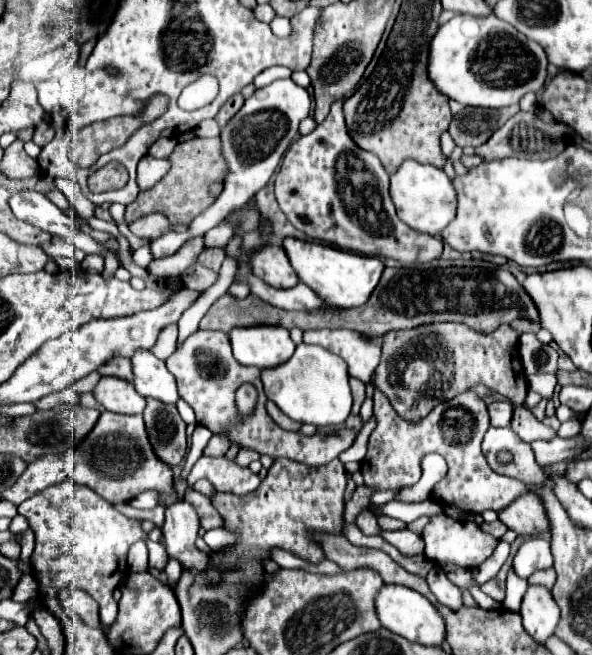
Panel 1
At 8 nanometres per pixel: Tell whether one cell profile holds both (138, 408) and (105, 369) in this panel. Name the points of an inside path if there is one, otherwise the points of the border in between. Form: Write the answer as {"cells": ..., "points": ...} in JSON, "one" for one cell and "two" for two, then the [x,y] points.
{"cells":"two","points":[[102,376],[117,376],[123,378],[124,380],[128,379],[131,383],[133,383]]}

